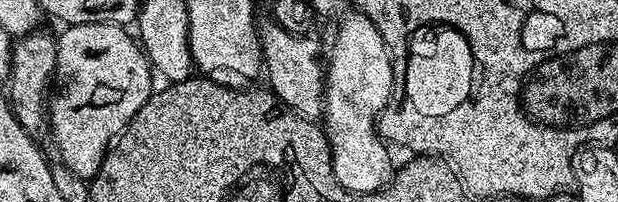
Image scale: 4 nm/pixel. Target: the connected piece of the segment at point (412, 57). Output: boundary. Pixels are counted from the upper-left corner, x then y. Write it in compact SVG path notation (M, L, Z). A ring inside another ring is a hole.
M435 17L418 21L409 36L408 53L408 105L425 109L425 113L444 113L475 104L480 96L481 81L485 81L485 65L473 50L472 38L463 33L461 26L454 27L452 21L443 22Z

